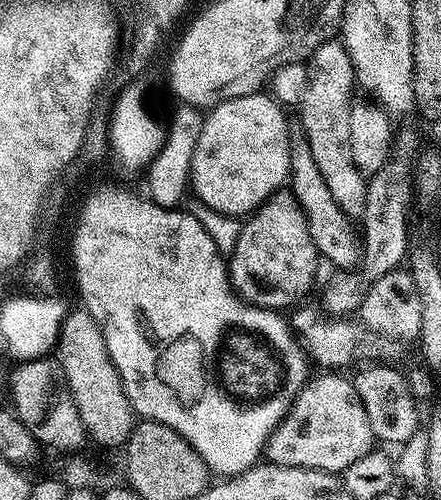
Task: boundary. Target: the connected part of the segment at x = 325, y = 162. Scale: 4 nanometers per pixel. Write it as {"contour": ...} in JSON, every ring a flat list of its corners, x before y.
{"contour":[[328,40,321,43,309,59,307,86,304,98,298,104,298,125,303,128,303,136,309,140,313,160,325,179,333,200,351,220,362,219,365,212,365,196,368,179,353,164,353,148,349,144,349,112,353,95,357,89,355,69,351,57,342,41]]}

